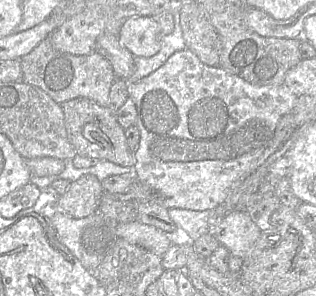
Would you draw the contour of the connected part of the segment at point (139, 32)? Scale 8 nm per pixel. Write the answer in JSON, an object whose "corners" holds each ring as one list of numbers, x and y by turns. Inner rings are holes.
{"corners":[[152,16,131,17,124,20,119,31,120,44,136,57,152,57,161,49,163,34]]}

